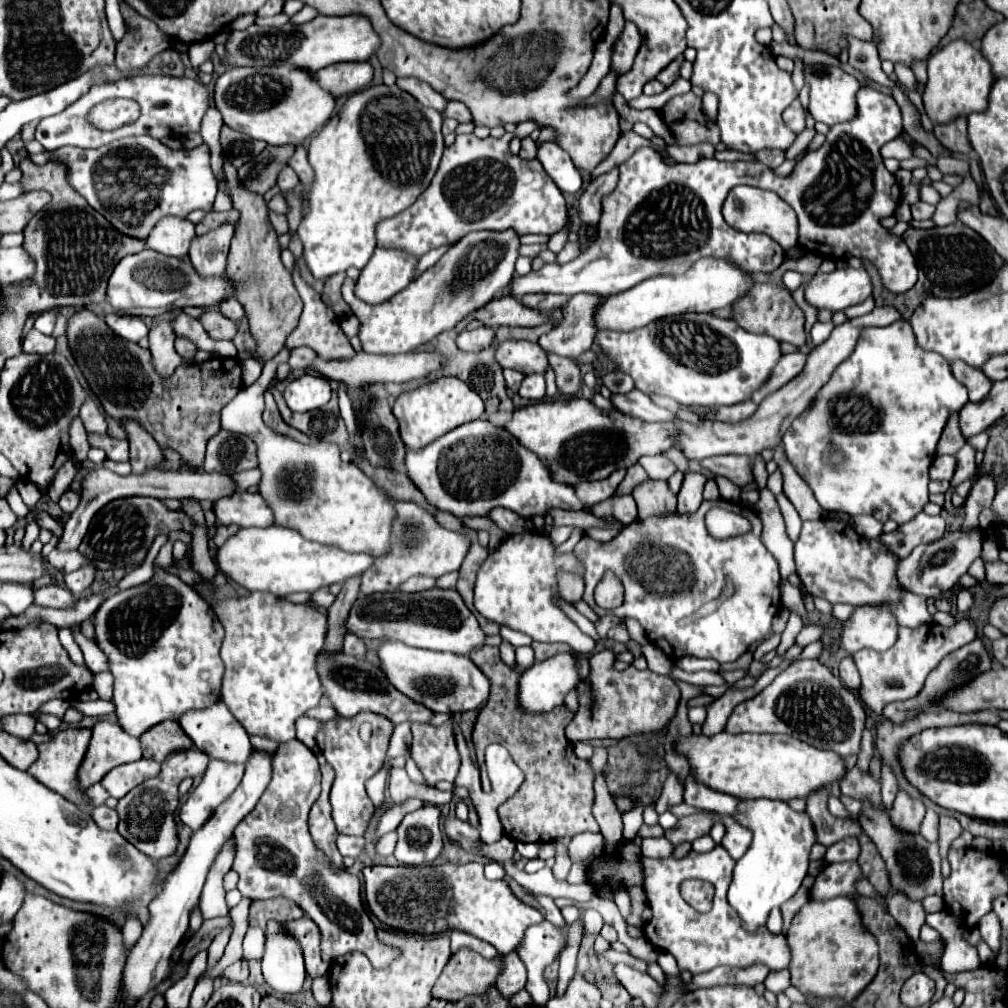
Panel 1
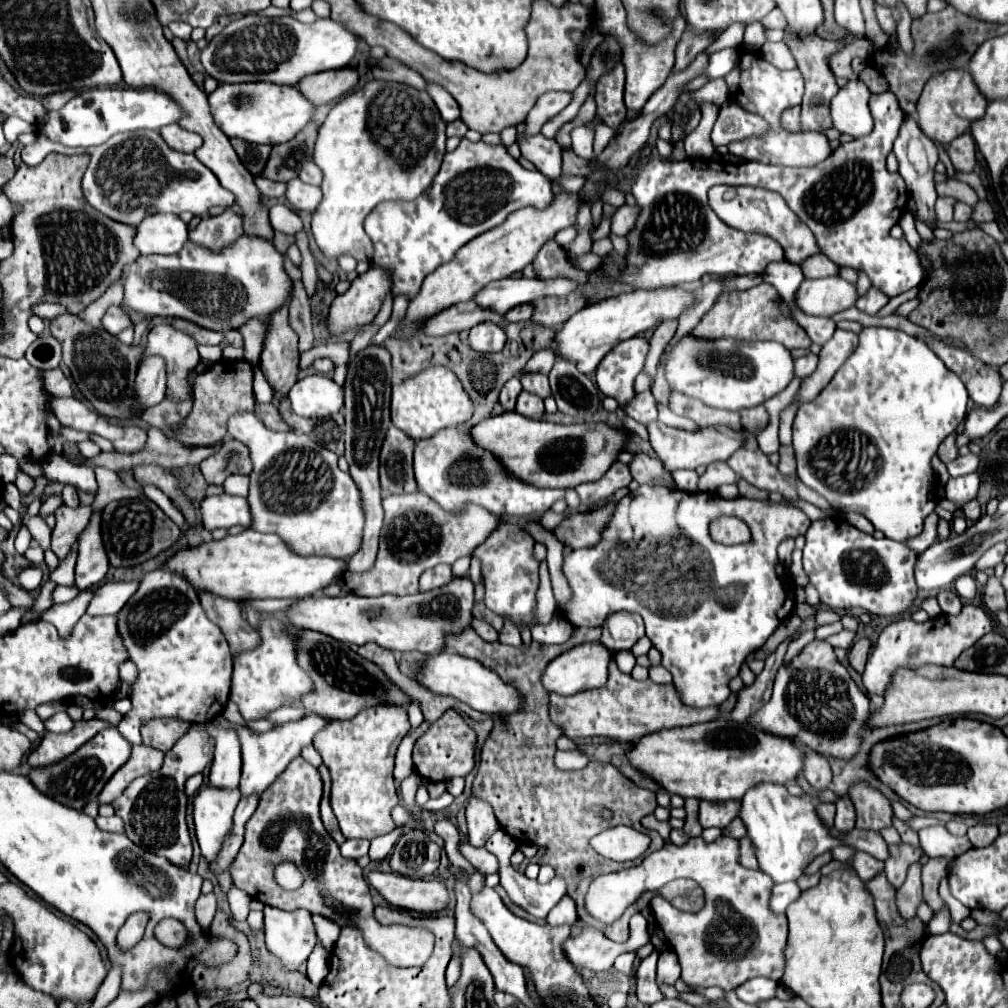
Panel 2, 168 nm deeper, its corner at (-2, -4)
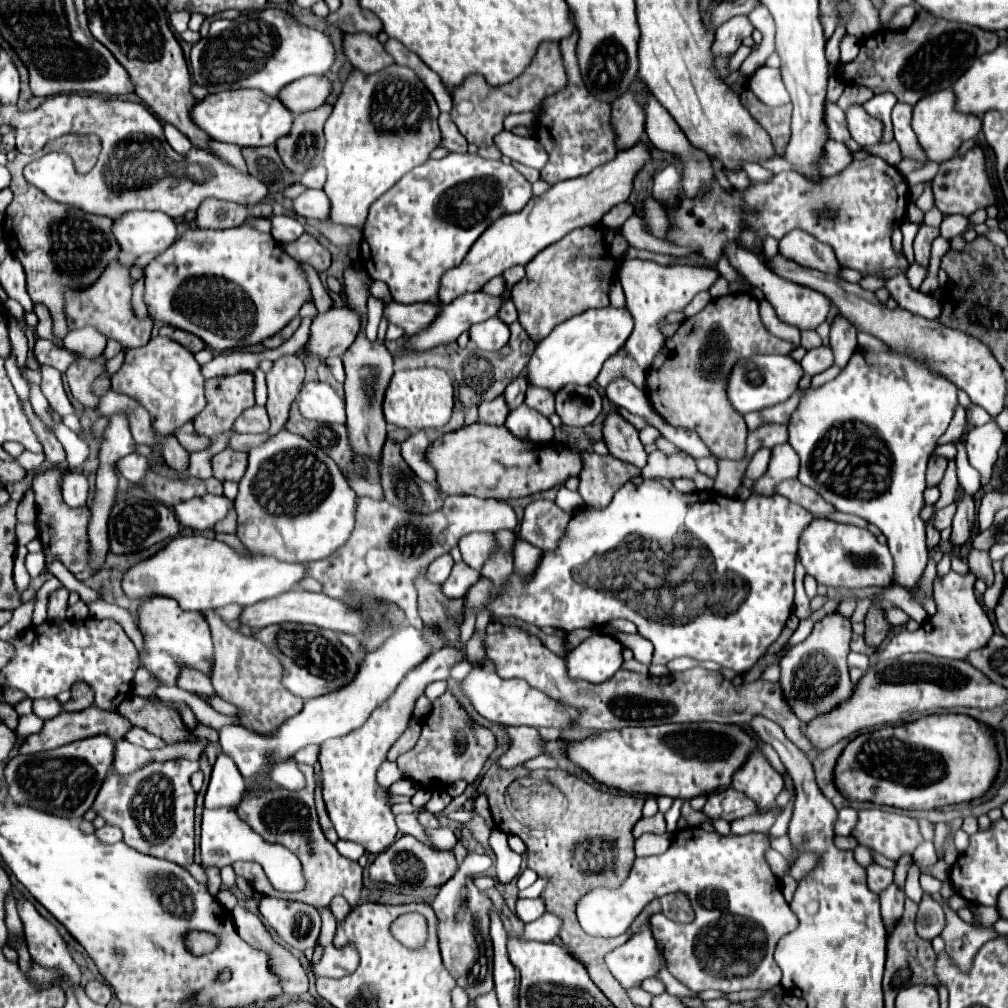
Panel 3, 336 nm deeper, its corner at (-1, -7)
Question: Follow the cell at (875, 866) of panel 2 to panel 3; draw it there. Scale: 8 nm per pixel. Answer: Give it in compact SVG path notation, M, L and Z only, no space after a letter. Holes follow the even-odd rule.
M873 864L867 868L867 884L871 892L881 894L891 882L893 882L893 870L883 868L879 864Z

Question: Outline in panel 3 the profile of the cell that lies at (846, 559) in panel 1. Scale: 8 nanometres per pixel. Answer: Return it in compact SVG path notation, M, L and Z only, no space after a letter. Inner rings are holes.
M811 520L811 524L801 532L799 536L799 560L805 568L807 574L811 574L819 584L825 584L825 586L845 586L845 588L865 588L865 586L889 586L893 582L893 558L889 554L889 548L885 544L879 544L877 538L869 532L869 530L863 530L863 528L857 528L857 526L847 526L847 524L839 524L839 522L833 522L833 520Z

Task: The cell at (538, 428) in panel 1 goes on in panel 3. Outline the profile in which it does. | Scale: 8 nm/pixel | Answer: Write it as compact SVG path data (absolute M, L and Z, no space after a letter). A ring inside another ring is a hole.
M469 424L455 432L447 432L429 444L425 460L435 468L437 488L443 494L471 494L477 498L525 498L545 492L569 476L579 476L581 454L561 446L533 446L513 436L505 426Z

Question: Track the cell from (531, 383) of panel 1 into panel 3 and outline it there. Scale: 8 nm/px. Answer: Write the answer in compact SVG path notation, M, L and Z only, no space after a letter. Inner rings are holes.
M527 404L519 406L515 412L509 412L505 426L515 436L529 440L533 444L549 444L553 440L551 422L533 408L527 408Z

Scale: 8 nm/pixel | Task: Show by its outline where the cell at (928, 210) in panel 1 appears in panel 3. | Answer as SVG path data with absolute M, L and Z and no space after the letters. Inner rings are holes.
M979 146L967 150L963 156L955 156L949 162L943 162L939 166L937 176L933 178L933 194L935 194L935 204L943 214L963 214L971 216L979 208L995 206L997 198L993 194L987 170L985 170L985 154Z

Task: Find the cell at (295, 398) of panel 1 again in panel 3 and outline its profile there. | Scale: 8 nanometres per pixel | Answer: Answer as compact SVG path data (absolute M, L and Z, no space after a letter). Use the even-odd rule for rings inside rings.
M305 382L297 396L297 404L301 414L309 420L345 424L345 400L339 398L329 384Z

